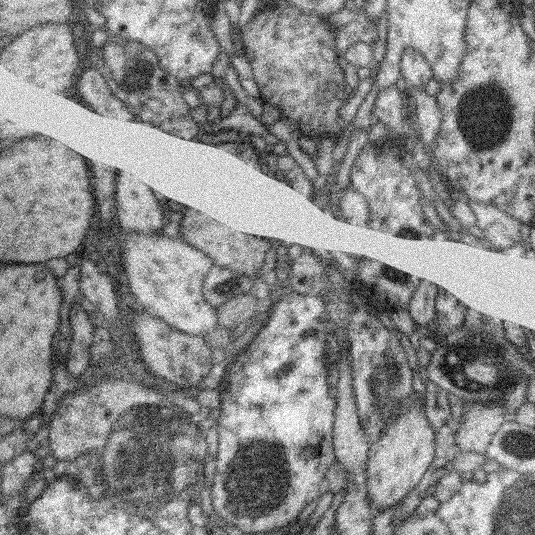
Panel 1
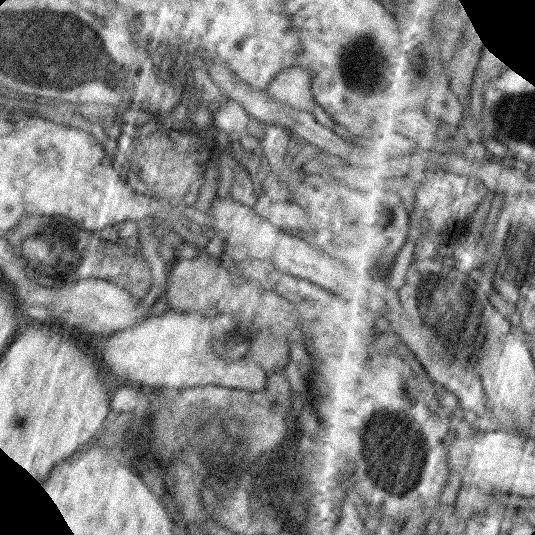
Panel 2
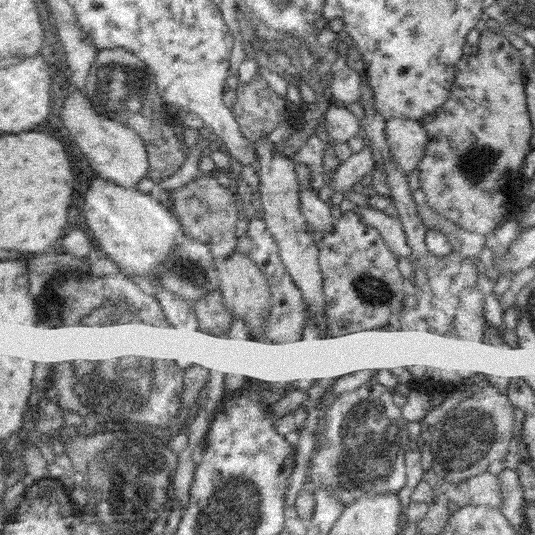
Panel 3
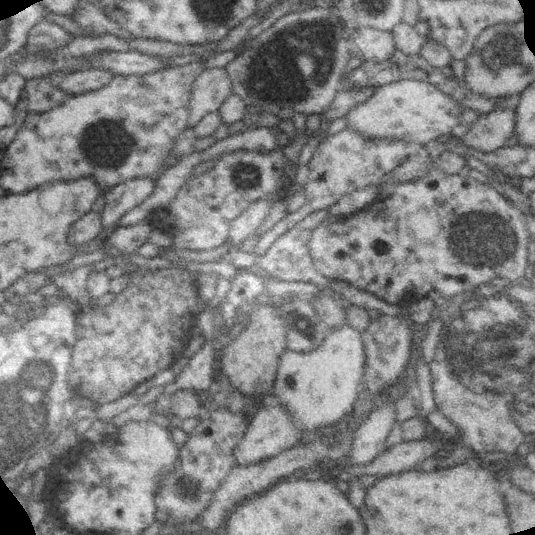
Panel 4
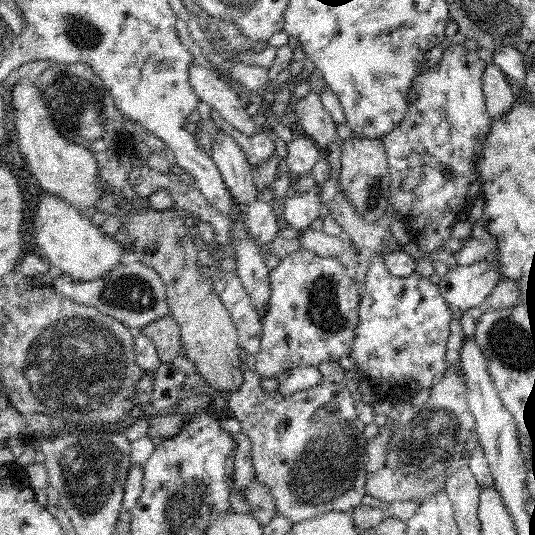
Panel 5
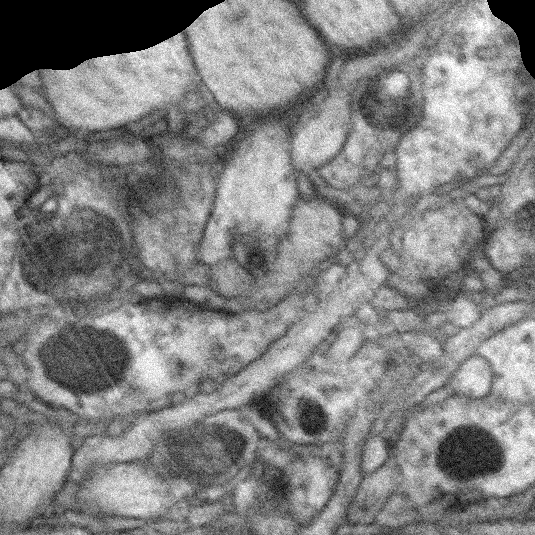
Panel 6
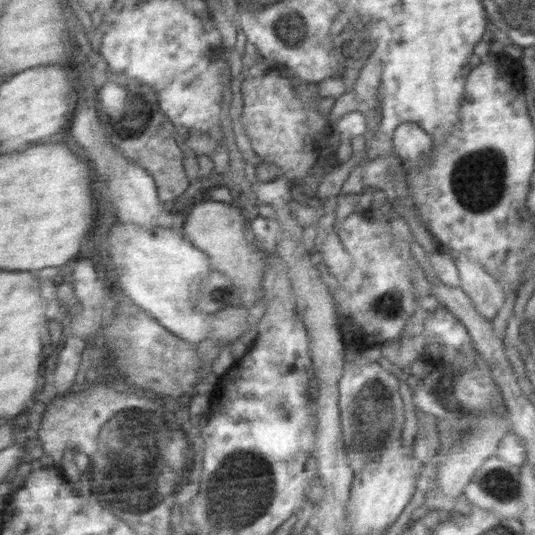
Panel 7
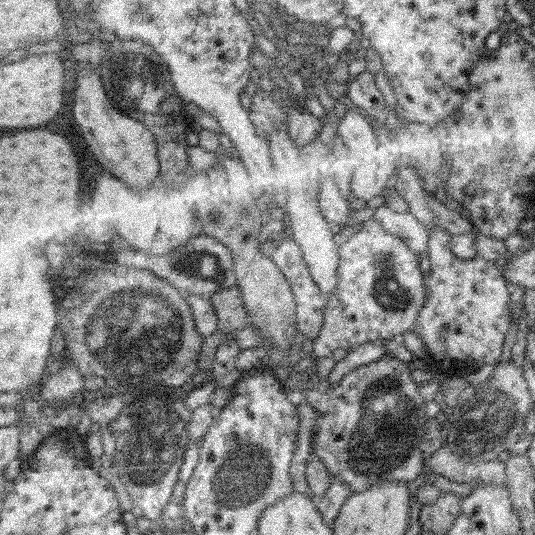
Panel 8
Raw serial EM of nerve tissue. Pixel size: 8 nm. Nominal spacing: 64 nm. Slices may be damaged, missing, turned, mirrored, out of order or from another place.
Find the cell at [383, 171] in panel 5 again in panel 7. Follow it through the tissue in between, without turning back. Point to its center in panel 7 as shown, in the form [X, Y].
[411, 142]

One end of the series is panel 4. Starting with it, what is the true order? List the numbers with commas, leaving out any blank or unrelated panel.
4, 1, 7, 6, 2, 3, 8, 5

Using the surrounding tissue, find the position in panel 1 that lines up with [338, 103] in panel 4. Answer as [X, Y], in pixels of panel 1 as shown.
[435, 385]

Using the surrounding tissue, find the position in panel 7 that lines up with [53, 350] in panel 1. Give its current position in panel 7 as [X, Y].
[44, 356]

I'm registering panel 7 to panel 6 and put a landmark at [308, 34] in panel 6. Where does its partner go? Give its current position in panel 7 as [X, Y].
[30, 155]

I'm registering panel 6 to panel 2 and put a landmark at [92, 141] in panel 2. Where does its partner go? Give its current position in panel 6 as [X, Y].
[482, 171]

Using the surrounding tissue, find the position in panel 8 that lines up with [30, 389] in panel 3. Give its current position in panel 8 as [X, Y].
[52, 344]

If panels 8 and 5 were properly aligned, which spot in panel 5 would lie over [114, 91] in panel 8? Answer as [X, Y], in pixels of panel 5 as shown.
[61, 120]

